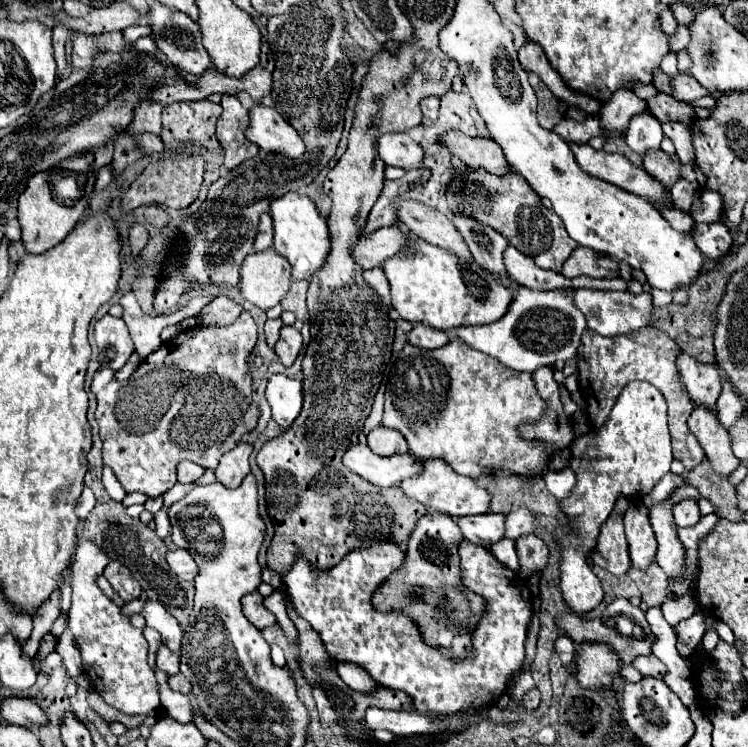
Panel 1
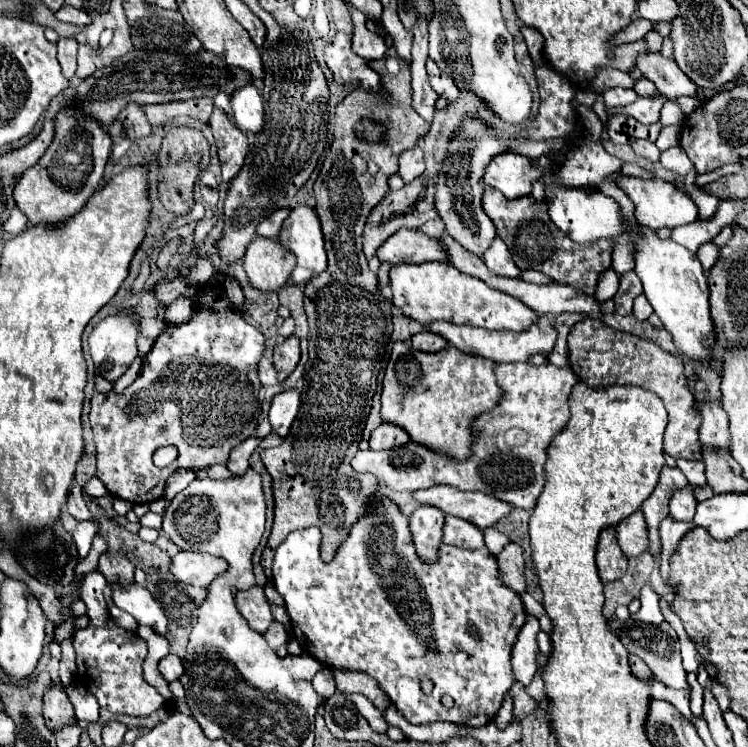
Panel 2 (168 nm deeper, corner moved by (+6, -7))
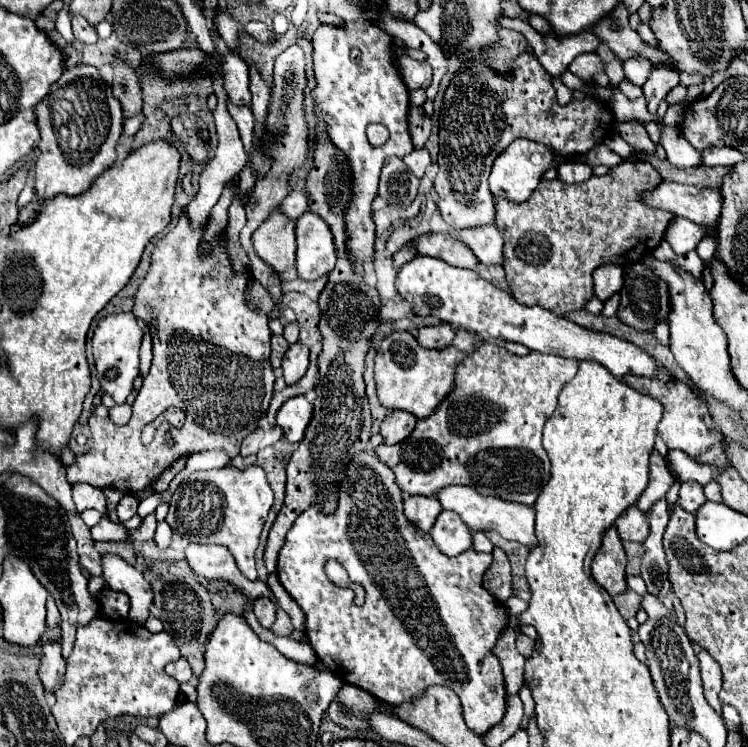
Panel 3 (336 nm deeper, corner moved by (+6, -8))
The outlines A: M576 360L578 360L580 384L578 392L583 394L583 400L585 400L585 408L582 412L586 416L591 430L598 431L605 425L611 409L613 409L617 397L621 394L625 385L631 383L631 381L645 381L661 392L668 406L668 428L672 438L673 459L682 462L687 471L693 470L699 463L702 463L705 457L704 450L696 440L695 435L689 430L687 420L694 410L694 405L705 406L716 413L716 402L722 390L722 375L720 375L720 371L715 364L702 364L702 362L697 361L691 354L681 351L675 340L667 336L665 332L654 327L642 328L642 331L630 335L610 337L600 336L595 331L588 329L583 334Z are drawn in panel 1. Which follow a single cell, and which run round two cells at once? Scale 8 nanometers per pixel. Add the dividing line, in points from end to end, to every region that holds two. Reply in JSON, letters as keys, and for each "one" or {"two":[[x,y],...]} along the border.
{"A":{"two":[[681,351],[674,359],[675,370],[694,404]]}}

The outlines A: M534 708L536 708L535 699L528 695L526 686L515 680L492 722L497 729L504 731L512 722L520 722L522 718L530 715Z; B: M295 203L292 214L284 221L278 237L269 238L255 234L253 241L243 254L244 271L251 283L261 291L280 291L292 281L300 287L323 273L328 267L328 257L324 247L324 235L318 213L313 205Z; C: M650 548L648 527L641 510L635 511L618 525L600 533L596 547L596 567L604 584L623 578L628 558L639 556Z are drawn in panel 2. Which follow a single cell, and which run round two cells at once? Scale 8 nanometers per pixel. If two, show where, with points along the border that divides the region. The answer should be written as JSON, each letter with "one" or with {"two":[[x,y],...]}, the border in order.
{"A":{"two":[[509,694],[513,705],[514,721]]},"B":{"two":[[278,237],[296,259],[294,269],[289,277],[291,280]]},"C":{"two":[[614,527],[618,546],[628,557]]}}

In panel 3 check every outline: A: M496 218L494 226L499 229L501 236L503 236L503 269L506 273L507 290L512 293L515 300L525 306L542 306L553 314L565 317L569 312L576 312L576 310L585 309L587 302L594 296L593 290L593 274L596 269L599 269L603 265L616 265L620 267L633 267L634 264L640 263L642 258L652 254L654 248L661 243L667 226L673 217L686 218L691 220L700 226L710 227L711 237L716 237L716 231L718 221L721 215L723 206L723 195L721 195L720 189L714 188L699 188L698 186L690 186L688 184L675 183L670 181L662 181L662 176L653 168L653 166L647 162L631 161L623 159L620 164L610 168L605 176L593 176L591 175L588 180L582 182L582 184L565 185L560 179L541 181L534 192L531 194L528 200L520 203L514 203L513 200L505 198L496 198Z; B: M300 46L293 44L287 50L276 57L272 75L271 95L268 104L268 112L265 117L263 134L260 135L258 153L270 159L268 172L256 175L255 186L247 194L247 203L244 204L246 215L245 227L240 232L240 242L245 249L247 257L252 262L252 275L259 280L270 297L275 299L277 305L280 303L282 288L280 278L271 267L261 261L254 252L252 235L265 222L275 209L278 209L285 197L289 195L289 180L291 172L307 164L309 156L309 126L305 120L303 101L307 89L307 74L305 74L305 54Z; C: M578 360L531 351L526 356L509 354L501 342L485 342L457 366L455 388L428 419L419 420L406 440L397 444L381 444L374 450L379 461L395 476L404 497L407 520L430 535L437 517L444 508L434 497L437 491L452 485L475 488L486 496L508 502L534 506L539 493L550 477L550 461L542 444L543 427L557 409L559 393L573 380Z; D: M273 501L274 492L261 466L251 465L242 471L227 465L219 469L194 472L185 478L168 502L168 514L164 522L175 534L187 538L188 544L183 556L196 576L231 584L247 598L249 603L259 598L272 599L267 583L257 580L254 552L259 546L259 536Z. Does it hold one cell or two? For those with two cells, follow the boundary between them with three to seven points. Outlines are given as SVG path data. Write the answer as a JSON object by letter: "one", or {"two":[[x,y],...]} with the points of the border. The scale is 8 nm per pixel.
{"A":{"two":[[661,180],[655,187],[646,189],[640,199],[647,206],[673,216]]},"B":"one","C":{"two":[[405,496],[407,494],[433,496]]},"D":{"two":[[188,543],[223,545],[234,559],[235,565],[240,572],[246,578],[256,580]]}}

